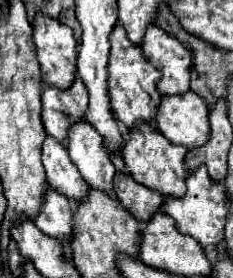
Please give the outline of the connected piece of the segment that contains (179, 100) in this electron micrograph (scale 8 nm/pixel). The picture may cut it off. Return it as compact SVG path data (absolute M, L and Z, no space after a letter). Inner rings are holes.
M186 92L182 96L164 96L162 108L158 108L158 130L172 142L186 146L188 150L204 146L210 140L210 122L208 122L208 106L204 98L194 92Z

